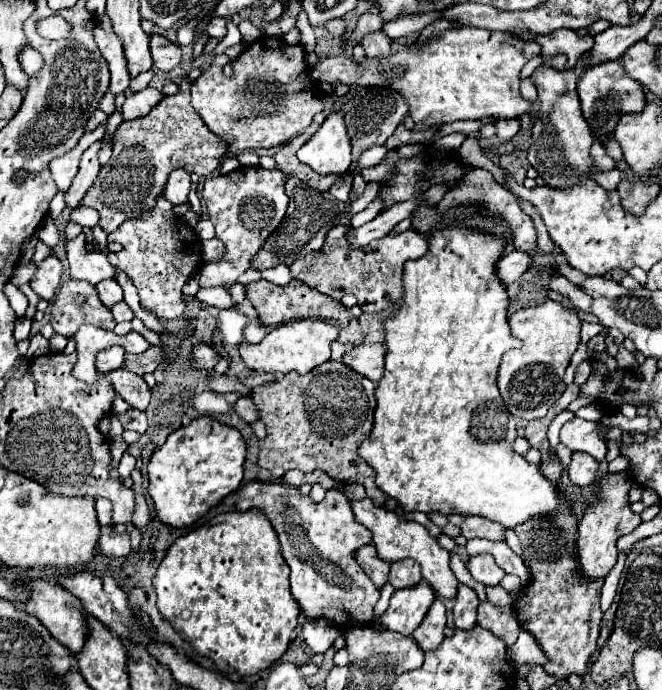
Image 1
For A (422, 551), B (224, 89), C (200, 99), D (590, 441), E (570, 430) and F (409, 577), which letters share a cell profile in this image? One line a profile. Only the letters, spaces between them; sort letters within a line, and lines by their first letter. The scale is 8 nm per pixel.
A
B C
D E
F

